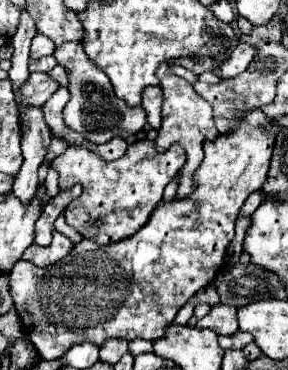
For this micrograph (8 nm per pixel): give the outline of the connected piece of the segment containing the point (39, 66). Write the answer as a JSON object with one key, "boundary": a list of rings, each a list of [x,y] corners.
{"boundary":[[[46,56],[46,58],[40,58],[40,60],[30,60],[28,70],[30,72],[50,72],[54,66],[56,66],[56,60],[52,56]]]}

